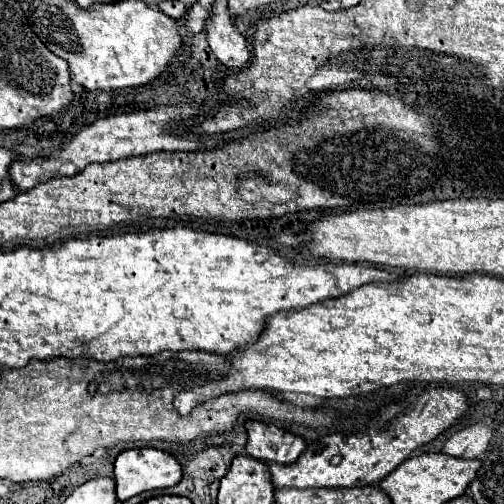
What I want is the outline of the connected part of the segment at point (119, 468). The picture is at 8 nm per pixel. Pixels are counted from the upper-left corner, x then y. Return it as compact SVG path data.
M157 448L125 450L115 460L119 500L127 500L145 490L175 486L181 476L181 464L171 454Z

